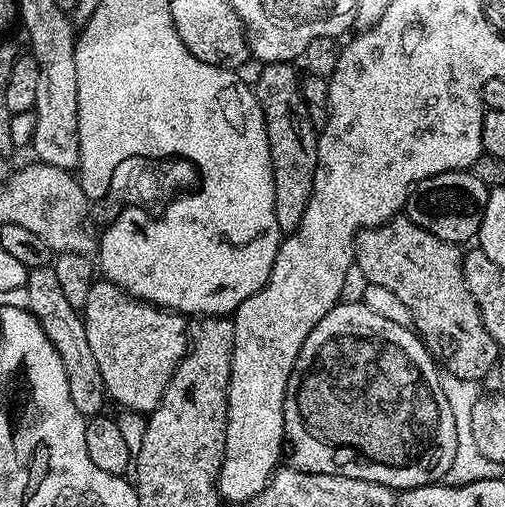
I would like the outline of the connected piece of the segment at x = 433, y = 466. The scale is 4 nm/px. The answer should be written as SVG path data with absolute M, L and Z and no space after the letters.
M361 303L334 305L329 315L325 315L325 319L321 319L321 323L313 327L309 339L305 339L287 384L283 408L283 440L286 452L288 454L291 452L290 468L302 473L337 475L349 479L361 479L369 483L381 483L396 491L442 482L449 471L449 463L453 463L453 455L457 455L457 427L453 419L453 411L449 411L449 399L445 399L443 377L438 371L440 372L435 358L431 356L431 352L423 344L423 338L415 332L414 328L393 323L393 319L384 319L374 311L369 311L369 307Z

